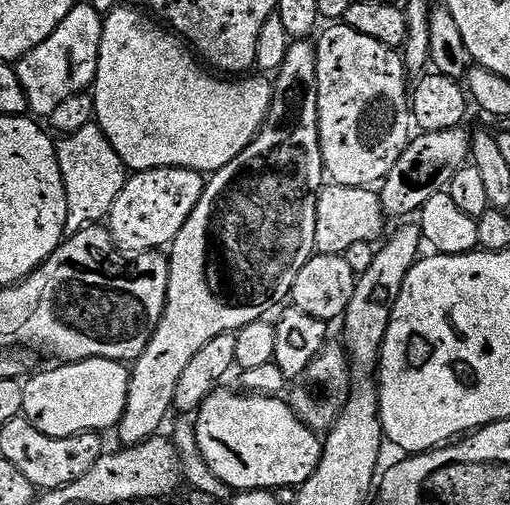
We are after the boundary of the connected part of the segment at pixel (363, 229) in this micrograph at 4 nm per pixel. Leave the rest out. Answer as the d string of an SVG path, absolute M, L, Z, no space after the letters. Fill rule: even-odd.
M333 183L322 186L321 191L317 194L316 254L344 255L345 251L351 249L351 245L356 243L376 244L386 234L385 226L387 226L387 220L381 208L381 196L376 190Z

